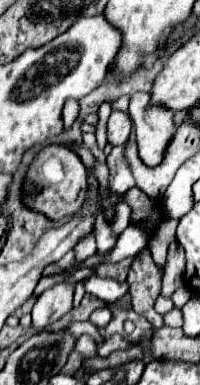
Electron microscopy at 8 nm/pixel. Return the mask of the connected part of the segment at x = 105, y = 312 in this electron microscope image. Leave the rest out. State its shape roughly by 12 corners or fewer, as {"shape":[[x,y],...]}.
{"shape":[[108,306],[95,310],[90,321],[104,327],[112,313]]}

